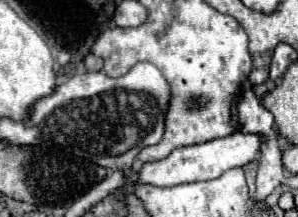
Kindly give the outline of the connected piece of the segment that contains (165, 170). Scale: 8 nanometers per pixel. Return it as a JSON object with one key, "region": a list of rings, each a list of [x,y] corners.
{"region":[[[237,130],[225,138],[215,138],[215,140],[203,142],[203,144],[177,148],[165,160],[143,164],[143,168],[139,170],[139,180],[153,184],[153,186],[177,186],[177,184],[217,178],[223,172],[227,172],[229,168],[245,166],[245,164],[257,160],[257,156],[261,154],[261,146],[263,146],[261,134],[243,134],[241,130]]]}

